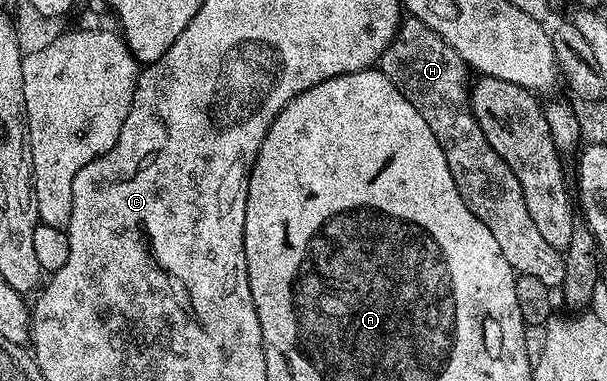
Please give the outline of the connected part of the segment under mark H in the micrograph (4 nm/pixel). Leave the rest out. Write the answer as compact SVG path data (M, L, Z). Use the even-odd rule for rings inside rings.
M407 18L400 23L397 34L391 39L391 45L379 57L377 68L387 75L393 86L397 86L400 94L415 107L417 114L421 114L421 118L429 122L441 150L445 150L445 158L449 162L449 170L453 174L453 182L457 186L459 197L478 220L489 226L489 234L493 234L497 246L501 246L501 255L505 258L505 262L509 262L509 266L515 269L519 276L537 278L537 282L545 282L547 288L558 289L565 278L563 252L549 246L545 238L537 234L537 226L533 226L533 218L529 218L529 210L525 210L525 198L521 194L521 186L513 170L509 170L507 163L492 150L489 142L485 142L485 134L481 134L468 103L469 69L453 50L453 46L449 46L436 32L429 30L425 22Z

